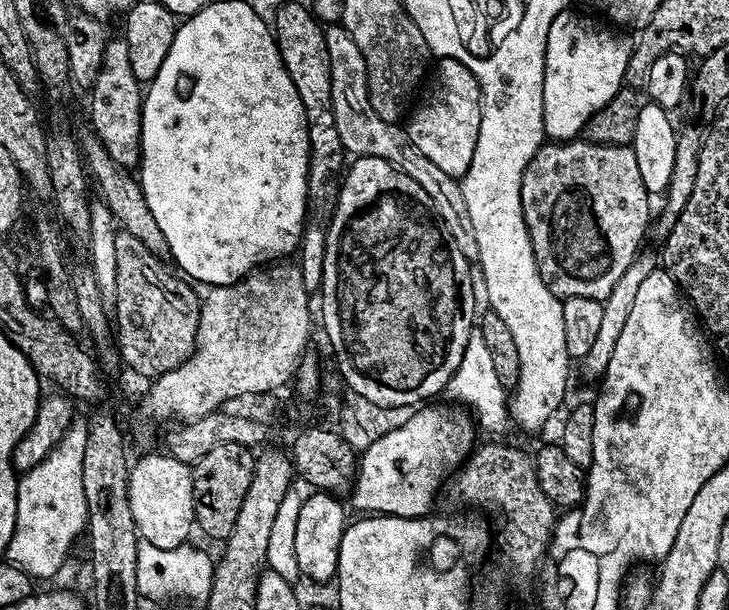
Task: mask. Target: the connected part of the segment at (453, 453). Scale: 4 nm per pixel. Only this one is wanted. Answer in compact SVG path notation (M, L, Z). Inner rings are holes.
M432 406L417 407L397 429L371 441L369 448L359 453L350 495L357 513L423 518L433 511L432 503L444 479L467 461L477 432L473 417L456 406L428 407Z

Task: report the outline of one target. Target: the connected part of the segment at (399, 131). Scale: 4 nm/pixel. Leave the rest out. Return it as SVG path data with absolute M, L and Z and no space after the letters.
M328 26L324 29L327 49L330 52L330 78L333 80L333 112L334 126L338 130L345 153L353 157L373 156L390 162L393 168L402 170L426 194L430 194L431 209L438 217L444 229L454 238L458 250L469 262L479 261L478 240L474 238L474 226L470 222L470 214L466 210L466 198L462 198L460 180L443 170L438 170L418 146L410 142L407 131L399 123L391 124L378 114L374 114L374 106L370 106L368 97L368 75L366 74L366 58L362 58L362 50L358 42L342 26Z

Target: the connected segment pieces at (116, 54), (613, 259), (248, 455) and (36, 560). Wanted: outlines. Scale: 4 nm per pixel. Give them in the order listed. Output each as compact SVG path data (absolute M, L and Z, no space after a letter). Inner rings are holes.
M123 38L109 39L104 45L98 78L90 89L92 101L88 104L88 116L92 119L91 131L102 142L106 154L118 162L118 166L135 169L140 162L140 139L142 138L142 82L134 78L130 66L130 46Z
M583 138L574 140L565 140L563 142L545 142L540 145L539 150L534 154L534 158L526 166L522 174L522 214L526 222L526 230L530 234L530 242L534 250L534 258L538 266L538 274L542 274L542 282L550 289L554 295L567 298L577 296L578 298L594 298L598 301L604 301L614 290L614 282L626 274L626 270L636 259L641 251L640 243L644 240L644 231L649 231L650 216L648 220L648 200L650 193L646 186L642 186L642 174L638 170L638 158L634 158L634 150L630 146L602 146L601 144L592 144Z
M238 444L214 446L210 454L202 454L192 471L193 498L196 500L195 527L205 532L212 540L223 542L228 539L230 530L234 530L234 518L242 510L242 498L250 490L254 456L247 447Z
M73 422L48 457L16 481L18 510L6 560L21 568L33 581L48 580L63 570L72 543L79 536L81 539L88 523L86 494L82 491L82 454L86 451L87 433L87 423Z

